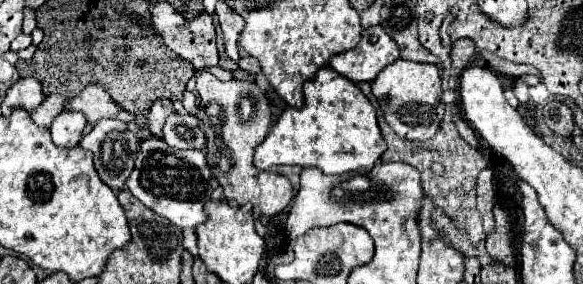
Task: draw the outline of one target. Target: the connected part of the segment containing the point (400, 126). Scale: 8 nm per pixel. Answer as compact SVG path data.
M399 58L379 72L379 76L371 82L371 90L381 104L387 124L397 132L397 136L405 140L433 138L433 134L439 128L439 122L443 120L443 110L445 110L439 68L435 64L409 62Z

